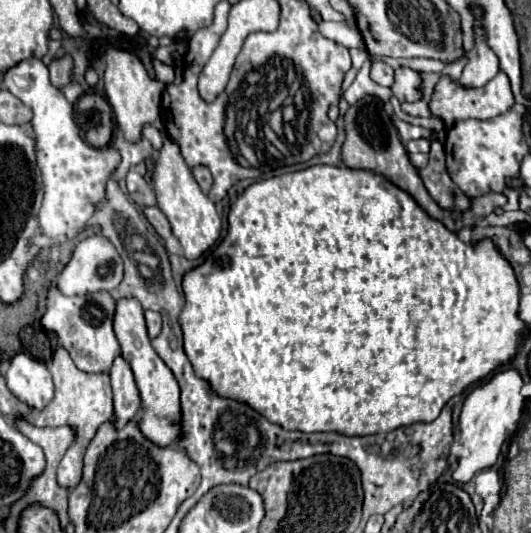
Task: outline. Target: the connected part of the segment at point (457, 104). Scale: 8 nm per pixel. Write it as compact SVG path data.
M500 70L486 86L482 88L464 88L458 82L454 82L450 76L442 76L434 88L434 94L430 98L430 112L438 118L442 118L448 126L456 124L458 120L468 120L468 118L478 118L478 120L488 120L498 114L504 114L504 110L510 110L514 104L512 90L510 90L510 80L508 76Z

